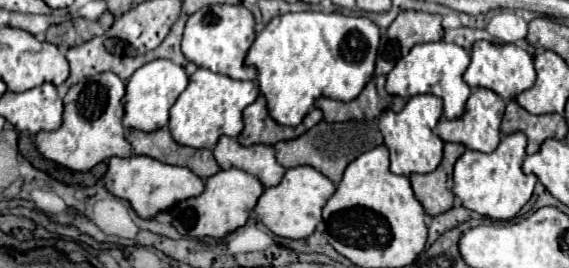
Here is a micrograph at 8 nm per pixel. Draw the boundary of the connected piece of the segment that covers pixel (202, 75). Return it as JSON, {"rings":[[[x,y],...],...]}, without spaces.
{"rings":[[[198,69],[192,77],[184,93],[176,99],[170,109],[170,133],[176,143],[188,145],[194,149],[214,147],[222,135],[238,137],[244,129],[242,111],[256,101],[260,95],[258,87],[252,81],[238,81],[220,73],[212,73],[210,69]]]}

